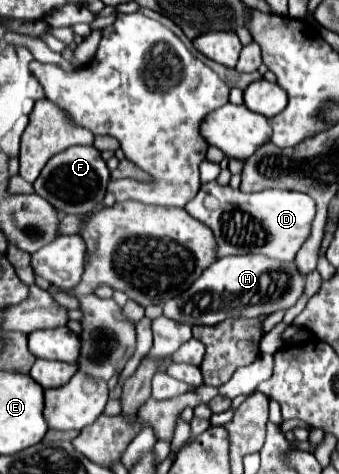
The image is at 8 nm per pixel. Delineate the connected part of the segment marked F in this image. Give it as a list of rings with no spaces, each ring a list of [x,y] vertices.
[[[76,145],[50,157],[40,177],[34,181],[34,191],[60,213],[92,213],[102,207],[108,181],[110,171],[104,159],[100,157],[100,151],[96,147]]]

